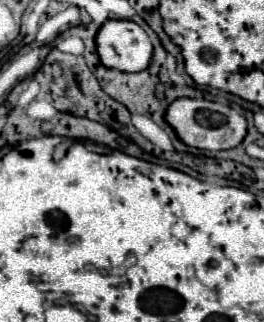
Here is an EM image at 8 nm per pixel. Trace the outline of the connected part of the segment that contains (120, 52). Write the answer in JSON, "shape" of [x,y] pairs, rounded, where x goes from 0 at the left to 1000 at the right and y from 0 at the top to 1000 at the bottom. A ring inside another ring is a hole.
{"shape":[[[409,62],[371,112],[364,143],[402,211],[462,224],[538,224],[576,186],[568,112],[500,62]]]}

